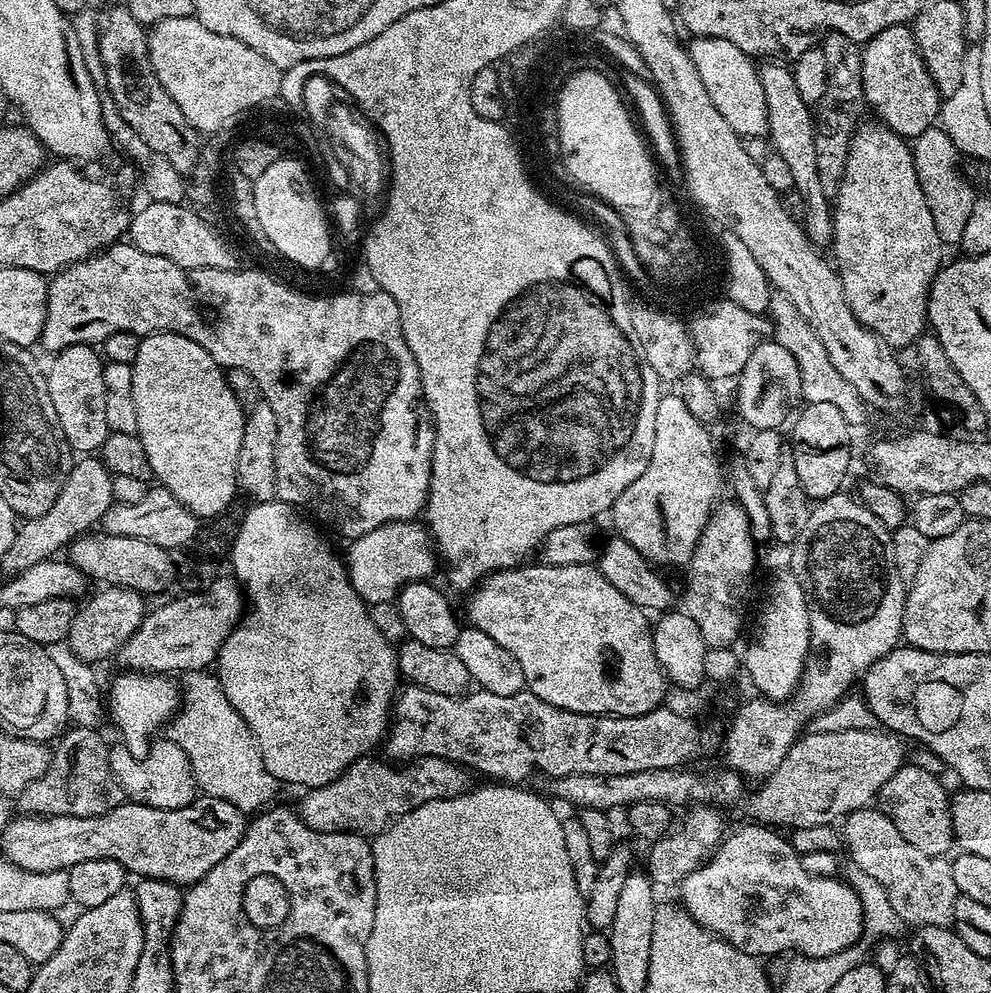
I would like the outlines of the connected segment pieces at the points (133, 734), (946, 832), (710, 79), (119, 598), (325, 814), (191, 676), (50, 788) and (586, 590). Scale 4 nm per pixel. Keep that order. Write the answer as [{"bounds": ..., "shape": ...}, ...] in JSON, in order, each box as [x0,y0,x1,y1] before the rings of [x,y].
[{"bounds":[106,670,176,757],"shape":[[[127,670],[119,673],[121,676],[112,684],[112,689],[106,692],[106,712],[116,723],[120,731],[122,747],[130,750],[135,757],[142,757],[148,753],[160,723],[167,721],[174,712],[176,706],[176,686],[164,674],[145,674],[142,672],[130,672]]]},{"bounds":[878,762,953,856],"shape":[[[912,762],[905,763],[880,788],[878,807],[894,826],[898,826],[898,834],[902,834],[910,846],[918,846],[922,854],[944,856],[947,848],[953,847],[950,792],[944,789],[943,782],[934,773]]]},{"bounds":[687,37,768,136],"shape":[[[695,37],[687,45],[690,58],[698,70],[698,78],[702,86],[706,86],[706,94],[710,94],[710,102],[730,122],[735,132],[744,136],[764,136],[768,130],[768,111],[766,110],[766,94],[762,94],[762,82],[753,57],[747,56],[734,42],[726,42],[726,38]]]},{"bounds":[64,585,146,664],"shape":[[[112,585],[98,591],[100,592],[96,593],[84,606],[82,604],[77,609],[64,641],[78,659],[89,664],[97,664],[96,662],[110,654],[115,655],[122,642],[128,640],[130,634],[137,629],[146,615],[145,597],[141,593]]]},{"bounds":[298,755,474,838],"shape":[[[371,755],[362,756],[346,771],[335,776],[330,783],[307,789],[300,800],[300,808],[298,807],[298,815],[302,818],[302,822],[306,822],[306,826],[319,832],[359,832],[365,838],[375,838],[377,834],[386,831],[393,822],[405,816],[410,810],[431,800],[460,796],[463,792],[469,791],[474,784],[469,769],[463,764],[456,764],[441,756],[421,756],[403,766],[397,766],[384,758],[372,759]]]},{"bounds":[168,670,280,814],"shape":[[[206,670],[190,671],[183,673],[181,680],[180,707],[171,719],[168,736],[186,754],[197,789],[210,797],[230,802],[245,814],[269,805],[280,783],[262,762],[253,732],[244,719],[228,707],[219,677]]]},{"bounds":[19,727,125,816],"shape":[[[69,727],[59,737],[55,745],[57,748],[54,748],[52,752],[52,761],[48,764],[46,772],[20,791],[19,811],[29,816],[97,816],[108,808],[125,803],[125,794],[120,789],[120,783],[112,777],[112,771],[108,765],[109,745],[104,745],[104,740],[99,734],[100,732],[95,728]]]},{"bounds":[468,562,670,716],"shape":[[[528,562],[515,568],[503,568],[501,572],[490,572],[475,588],[471,589],[468,600],[468,620],[475,631],[486,634],[502,650],[506,650],[518,662],[524,675],[524,687],[533,692],[542,702],[550,702],[550,706],[558,706],[562,710],[570,710],[578,714],[591,716],[641,716],[650,710],[661,707],[665,703],[664,695],[670,691],[670,685],[664,678],[664,672],[658,666],[658,658],[654,654],[652,641],[653,625],[648,624],[645,609],[638,607],[630,598],[626,598],[600,573],[599,567],[591,564],[578,566],[550,566],[539,562]]]}]

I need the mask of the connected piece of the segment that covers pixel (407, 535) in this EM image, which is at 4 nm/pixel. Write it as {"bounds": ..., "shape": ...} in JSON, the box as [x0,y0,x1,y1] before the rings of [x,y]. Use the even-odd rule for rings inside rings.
{"bounds":[346,520,438,606],"shape":[[[395,520],[355,537],[348,548],[346,575],[365,604],[375,606],[395,601],[400,589],[415,580],[428,580],[438,565],[438,553],[432,537],[423,523]],[[348,568],[348,569],[347,569]]]}

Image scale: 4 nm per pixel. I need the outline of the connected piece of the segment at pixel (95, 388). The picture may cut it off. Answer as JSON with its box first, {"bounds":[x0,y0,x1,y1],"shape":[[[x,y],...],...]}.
{"bounds":[47,344,110,454],"shape":[[[71,344],[55,353],[51,366],[47,367],[47,390],[50,394],[52,414],[72,450],[78,454],[92,454],[99,451],[110,431],[106,422],[104,362],[95,347],[89,344]]]}

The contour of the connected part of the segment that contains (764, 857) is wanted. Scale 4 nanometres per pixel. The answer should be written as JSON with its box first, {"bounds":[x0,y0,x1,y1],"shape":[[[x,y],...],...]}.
{"bounds":[679,822,865,959],"shape":[[[748,822],[737,832],[729,831],[703,866],[679,881],[682,906],[707,932],[713,932],[727,944],[757,958],[776,958],[779,952],[790,952],[818,959],[853,947],[864,932],[865,901],[858,898],[851,883],[844,881],[843,884],[828,876],[811,876],[800,861],[803,860],[801,853],[779,835],[783,836],[755,822]]]}

